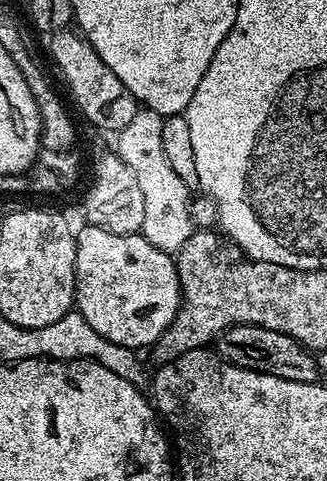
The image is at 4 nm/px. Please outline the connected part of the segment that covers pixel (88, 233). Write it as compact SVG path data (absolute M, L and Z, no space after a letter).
M83 225L83 230L80 229L76 234L76 268L74 269L74 305L77 313L82 313L81 321L91 326L95 330L95 335L98 338L108 340L112 344L120 344L127 346L129 350L137 351L138 346L153 347L158 338L172 324L174 317L178 315L178 305L182 303L182 289L178 283L178 268L175 259L169 254L165 254L160 248L156 248L142 233L134 235L117 235L115 232L108 231L103 227L96 225Z

